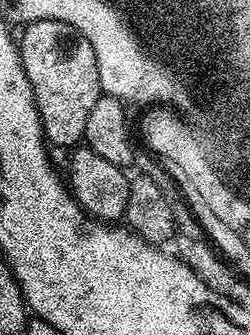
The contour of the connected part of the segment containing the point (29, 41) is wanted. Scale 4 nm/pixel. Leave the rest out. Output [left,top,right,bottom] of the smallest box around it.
[18,19,101,147]

